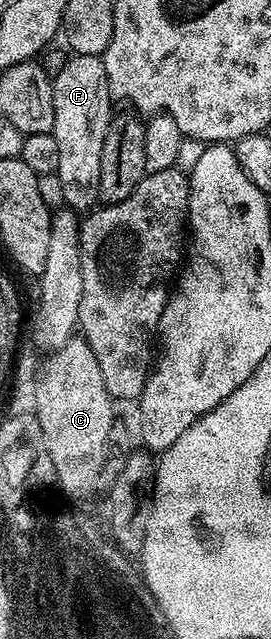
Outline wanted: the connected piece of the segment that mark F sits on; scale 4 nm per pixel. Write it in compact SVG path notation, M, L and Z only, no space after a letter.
M73 54L53 78L53 135L58 144L59 165L56 174L62 181L65 204L77 213L91 210L99 200L102 145L105 144L109 121L114 114L114 100L106 79L104 60L96 55Z

